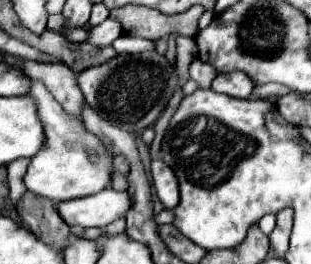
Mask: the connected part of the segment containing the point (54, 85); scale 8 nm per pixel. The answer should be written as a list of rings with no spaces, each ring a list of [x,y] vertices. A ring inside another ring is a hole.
[[[21,60],[21,70],[47,86],[47,90],[53,94],[53,98],[63,106],[65,112],[81,118],[81,102],[83,94],[77,86],[75,74],[67,66],[57,64],[43,64],[35,60]]]

